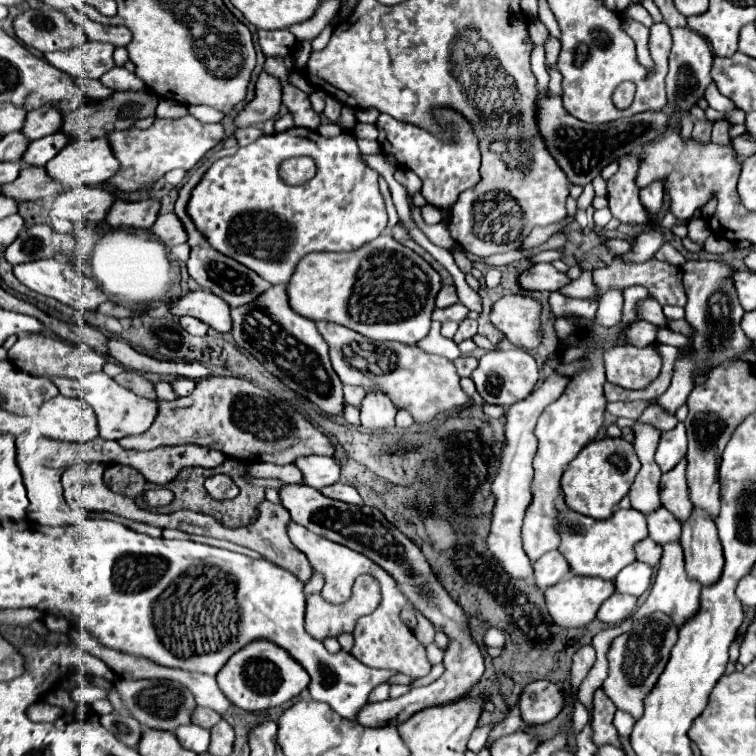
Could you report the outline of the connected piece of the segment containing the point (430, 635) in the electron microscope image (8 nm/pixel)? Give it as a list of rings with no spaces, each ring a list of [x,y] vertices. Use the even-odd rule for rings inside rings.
[[[414,610],[414,616],[416,616],[417,626],[413,634],[416,634],[416,638],[422,642],[422,644],[430,644],[435,638],[435,626],[431,622],[428,622],[418,610]]]

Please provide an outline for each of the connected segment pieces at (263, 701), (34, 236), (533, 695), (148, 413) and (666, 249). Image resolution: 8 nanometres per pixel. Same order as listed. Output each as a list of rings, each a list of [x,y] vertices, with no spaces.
[[[252,640],[228,658],[228,662],[216,674],[216,680],[220,690],[232,704],[242,710],[256,712],[280,706],[296,698],[308,686],[310,676],[296,660],[292,660],[292,656],[284,648],[276,646],[270,640]]]
[[[34,224],[24,228],[20,236],[6,248],[4,258],[10,264],[52,258],[60,252],[60,236],[52,232],[46,224]]]
[[[540,680],[528,684],[518,696],[518,708],[522,720],[530,726],[540,726],[558,716],[564,706],[564,696],[560,688],[552,682]]]
[[[92,372],[82,380],[72,380],[72,378],[50,378],[56,388],[60,390],[60,394],[66,396],[76,396],[86,400],[98,418],[98,430],[100,436],[104,440],[120,440],[124,436],[132,436],[132,434],[142,434],[150,428],[150,424],[154,422],[156,416],[156,402],[152,400],[144,400],[140,396],[136,396],[134,392],[128,392],[126,388],[118,386],[110,376],[106,376],[104,372]]]
[[[664,244],[658,252],[656,252],[656,258],[658,260],[664,260],[664,262],[670,262],[670,264],[676,264],[676,266],[682,266],[682,254],[672,248],[670,244]]]

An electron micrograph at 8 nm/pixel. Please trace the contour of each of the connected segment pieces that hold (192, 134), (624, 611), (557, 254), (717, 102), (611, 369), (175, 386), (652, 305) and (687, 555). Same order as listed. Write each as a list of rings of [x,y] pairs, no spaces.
[[[194,116],[182,118],[156,118],[154,124],[146,130],[128,128],[120,132],[112,132],[106,136],[116,160],[120,162],[120,170],[106,182],[114,196],[118,192],[142,192],[148,190],[172,168],[190,170],[210,148],[214,148],[224,136],[222,124],[204,124]]]
[[[614,592],[614,594],[600,606],[600,610],[598,610],[598,614],[596,614],[596,620],[604,622],[604,624],[610,624],[610,626],[620,624],[622,620],[626,620],[626,618],[634,612],[636,602],[638,602],[638,598],[634,598],[634,596],[624,596],[624,594]]]
[[[546,250],[546,251],[542,251],[534,255],[530,259],[530,262],[532,264],[541,263],[541,262],[550,263],[555,260],[560,260],[562,258],[563,258],[563,255],[559,250]]]
[[[710,84],[710,86],[708,86],[708,92],[704,94],[704,98],[708,100],[710,108],[714,108],[714,110],[720,110],[720,112],[730,112],[730,110],[734,108],[732,100],[728,100],[726,96],[722,96],[714,84]]]
[[[658,344],[646,348],[618,346],[604,354],[606,380],[622,388],[640,390],[646,388],[660,372],[662,356],[656,350]]]
[[[176,378],[176,380],[172,380],[170,382],[172,384],[172,390],[176,392],[176,396],[180,398],[180,396],[188,396],[192,390],[194,390],[194,380],[190,380],[190,378]]]
[[[644,300],[638,304],[638,314],[642,320],[648,320],[652,324],[656,324],[658,328],[668,328],[668,320],[662,314],[660,304],[656,304],[656,300]]]
[[[692,510],[692,516],[682,524],[682,548],[684,548],[684,562],[686,562],[686,572],[692,580],[700,582],[702,586],[716,584],[722,576],[724,568],[724,556],[720,548],[720,540],[716,534],[716,524],[708,520],[706,512]]]

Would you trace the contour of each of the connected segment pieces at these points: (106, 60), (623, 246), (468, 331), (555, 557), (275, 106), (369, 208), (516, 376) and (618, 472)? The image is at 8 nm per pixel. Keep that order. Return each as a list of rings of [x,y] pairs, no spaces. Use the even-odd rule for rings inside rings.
[[[84,42],[78,48],[58,50],[44,54],[46,62],[74,78],[100,78],[104,72],[114,68],[112,44]]]
[[[606,240],[604,242],[604,248],[610,254],[622,254],[622,252],[628,252],[630,250],[630,242],[624,242],[624,240]]]
[[[470,318],[462,320],[462,322],[460,322],[460,328],[458,328],[456,336],[454,336],[454,342],[460,344],[462,340],[474,338],[474,336],[476,336],[476,328],[478,328],[478,322],[476,322],[476,320],[470,320]]]
[[[552,550],[534,562],[534,584],[538,590],[546,590],[568,576],[568,564],[558,550]]]
[[[262,72],[256,82],[256,96],[252,102],[244,106],[244,110],[234,118],[234,124],[238,128],[242,126],[254,126],[264,124],[266,120],[274,118],[282,104],[282,82],[280,78]]]
[[[296,126],[290,128],[290,130],[286,130],[286,132],[282,132],[282,134],[260,136],[260,138],[254,140],[252,144],[248,144],[248,146],[244,146],[244,148],[238,148],[238,152],[236,152],[234,156],[216,160],[216,162],[206,170],[206,174],[202,176],[202,180],[198,182],[198,186],[192,190],[192,196],[190,196],[188,206],[186,206],[186,212],[188,212],[188,216],[192,218],[192,222],[194,222],[194,226],[198,228],[198,232],[210,242],[210,246],[212,246],[214,250],[218,250],[220,254],[230,256],[230,258],[234,258],[236,262],[248,266],[250,270],[254,270],[256,274],[260,274],[260,276],[262,276],[264,280],[268,280],[270,284],[286,284],[286,282],[290,280],[290,276],[292,276],[296,264],[300,262],[300,258],[302,258],[304,254],[310,254],[310,252],[350,252],[350,250],[358,250],[358,248],[362,248],[364,244],[368,244],[368,242],[372,242],[374,238],[378,238],[378,236],[382,234],[382,230],[386,228],[386,224],[388,224],[388,216],[386,216],[386,208],[384,208],[384,198],[382,198],[382,194],[380,194],[380,190],[378,190],[378,172],[372,170],[370,166],[366,166],[366,162],[362,160],[360,150],[358,150],[358,146],[356,146],[356,138],[354,138],[352,134],[348,134],[348,132],[342,132],[342,134],[336,136],[336,138],[324,138],[324,136],[320,136],[320,134],[314,132],[314,130],[296,128]],[[294,156],[312,156],[314,162],[316,162],[316,166],[318,166],[318,174],[316,174],[312,180],[308,180],[306,184],[302,184],[302,186],[288,186],[288,184],[280,178],[280,172],[278,172],[278,170],[280,170],[280,164],[282,164],[286,158],[294,158]]]
[[[512,348],[506,352],[504,350],[486,352],[480,358],[480,364],[478,364],[476,372],[472,374],[472,380],[476,384],[478,394],[484,398],[486,404],[512,406],[512,404],[524,400],[534,390],[534,384],[538,380],[538,366],[536,366],[534,358],[520,348]]]
[[[604,438],[592,440],[586,444],[580,454],[566,466],[562,474],[562,492],[566,496],[566,504],[590,518],[610,518],[614,514],[614,506],[628,494],[632,480],[640,470],[640,460],[634,452],[634,446],[624,438]]]

